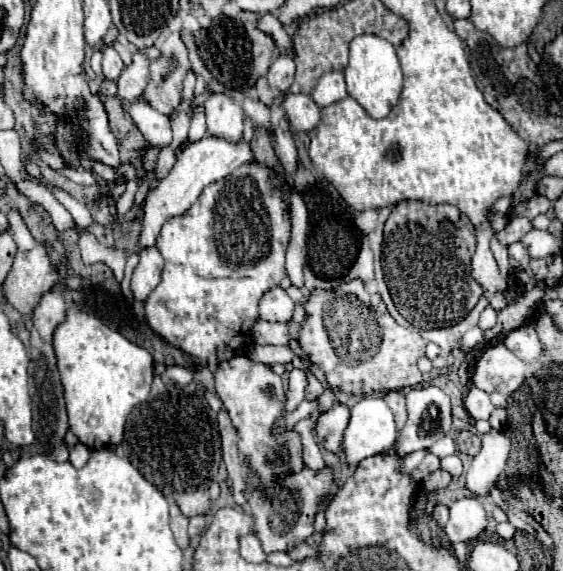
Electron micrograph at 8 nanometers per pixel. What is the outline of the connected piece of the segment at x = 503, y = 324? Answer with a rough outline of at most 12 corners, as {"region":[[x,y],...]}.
{"region":[[542,282],[498,312],[494,328],[484,332],[492,342],[520,328],[532,308],[544,300]]}

